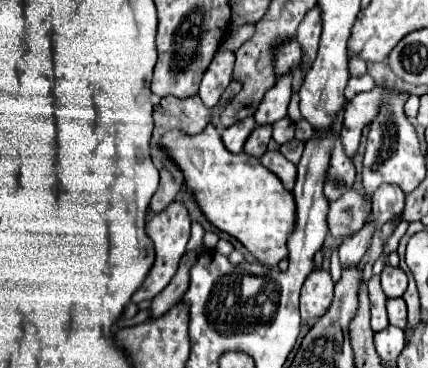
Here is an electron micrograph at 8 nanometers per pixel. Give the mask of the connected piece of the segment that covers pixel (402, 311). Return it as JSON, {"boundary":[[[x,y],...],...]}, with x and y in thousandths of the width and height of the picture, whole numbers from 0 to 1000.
{"boundary":[[[939,807],[930,813],[907,813],[907,861],[911,861],[911,883],[949,894],[953,867],[949,867],[949,823]]]}

